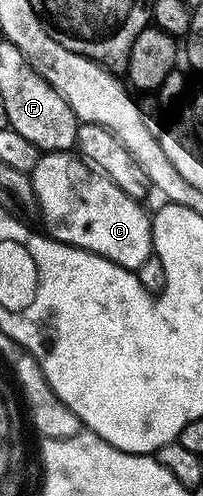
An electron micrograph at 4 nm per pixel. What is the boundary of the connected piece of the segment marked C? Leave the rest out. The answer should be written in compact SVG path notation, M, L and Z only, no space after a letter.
M73 151L39 155L32 173L36 208L46 219L45 231L62 244L108 258L121 268L137 270L146 265L156 248L156 232L150 229L150 216L139 201L133 200L116 182L87 164Z

